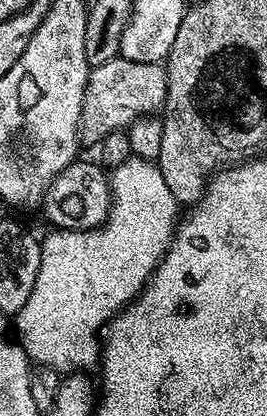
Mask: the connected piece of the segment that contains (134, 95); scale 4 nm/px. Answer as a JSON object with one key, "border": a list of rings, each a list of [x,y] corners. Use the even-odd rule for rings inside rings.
{"border":[[[121,56],[108,60],[93,67],[86,75],[86,91],[80,104],[81,141],[97,144],[108,132],[126,130],[138,118],[153,115],[165,105],[165,65],[133,62]]]}

